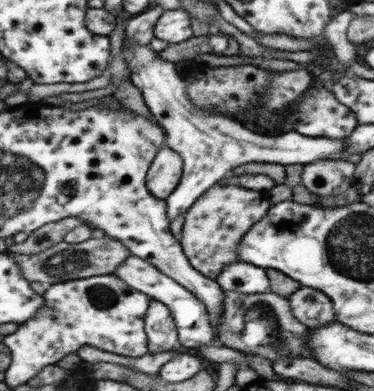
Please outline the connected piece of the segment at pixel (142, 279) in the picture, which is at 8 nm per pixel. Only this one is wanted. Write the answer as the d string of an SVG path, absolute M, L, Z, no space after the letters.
M131 254L125 258L121 265L118 265L113 274L122 279L127 285L146 293L151 299L162 301L169 308L178 331L181 349L199 348L215 339L214 329L209 321L205 304L174 279L161 273L148 260Z

